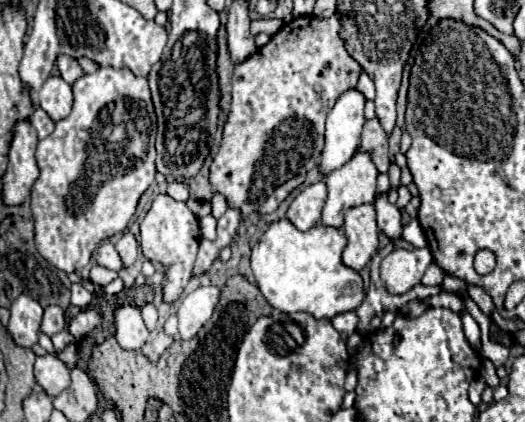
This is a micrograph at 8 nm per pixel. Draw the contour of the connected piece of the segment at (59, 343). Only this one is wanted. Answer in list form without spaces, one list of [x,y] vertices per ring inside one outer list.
[[[62,330],[62,332],[58,332],[58,334],[54,334],[54,336],[52,336],[54,352],[62,352],[70,342],[72,342],[72,336],[70,336],[66,330]]]

